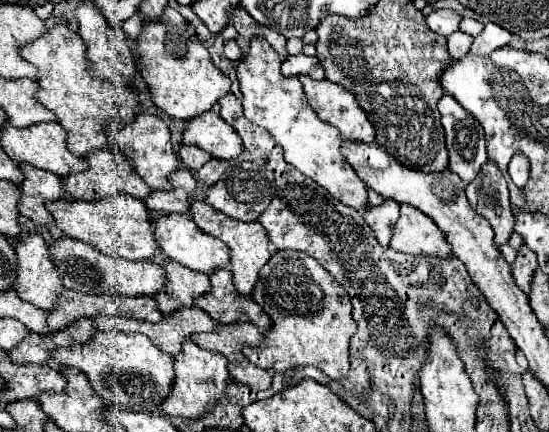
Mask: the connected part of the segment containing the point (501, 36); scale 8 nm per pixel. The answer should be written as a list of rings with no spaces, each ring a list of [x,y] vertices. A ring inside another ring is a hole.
[[[489,22],[489,24],[485,24],[485,30],[473,40],[469,52],[477,54],[477,56],[489,56],[493,50],[497,50],[501,46],[507,46],[509,40],[511,40],[509,32],[505,32],[497,24]]]

